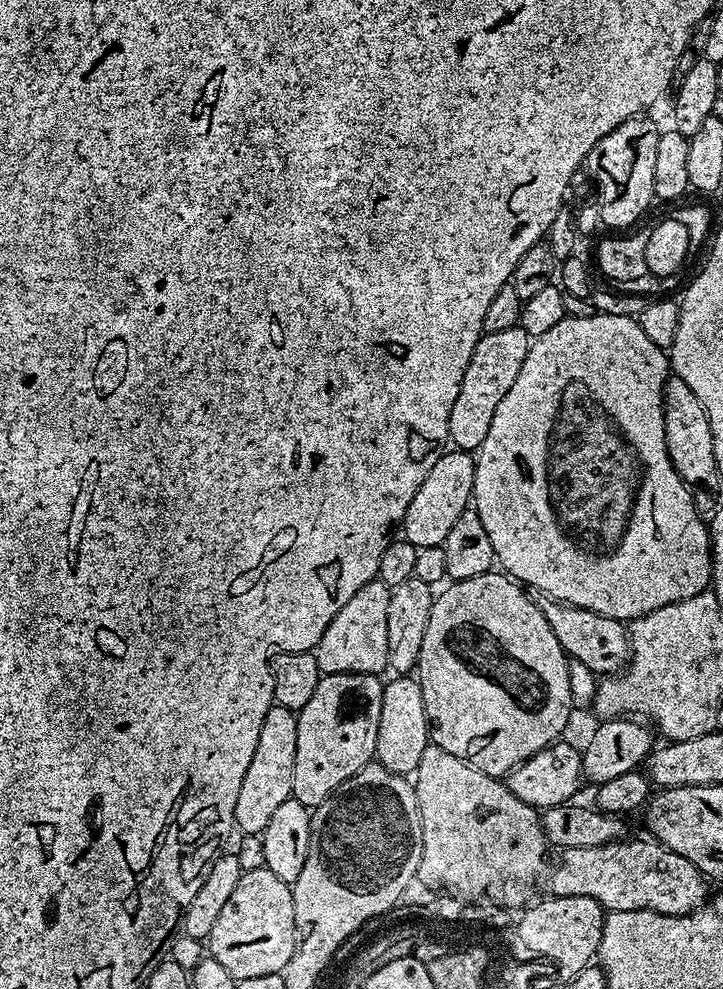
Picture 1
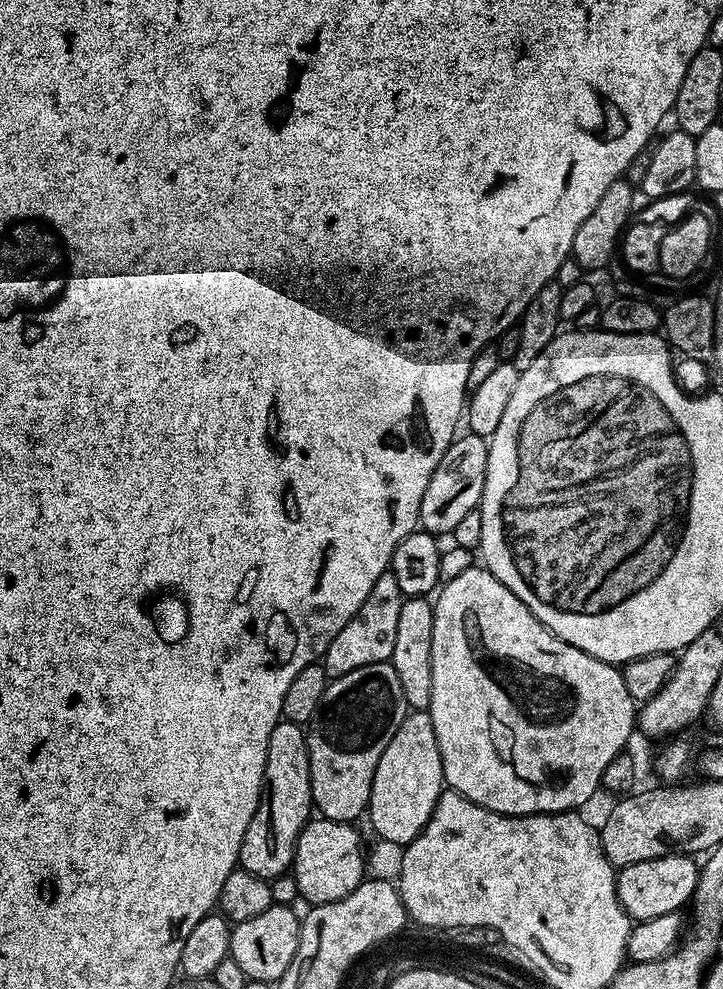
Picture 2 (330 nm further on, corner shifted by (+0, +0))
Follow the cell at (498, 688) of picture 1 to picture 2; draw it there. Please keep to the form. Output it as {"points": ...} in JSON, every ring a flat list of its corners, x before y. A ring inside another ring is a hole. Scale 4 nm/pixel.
{"points":[[474,566,466,570,466,574,458,574,458,578,447,581,435,597,432,613,432,697,426,710,434,722,434,738,438,742,445,785,470,802,507,816,539,816,546,812,580,810,596,791,601,791,603,771,616,755,629,747,627,744,632,728,634,732,638,724,638,704,632,699,630,690,626,690,623,671,615,664,602,662,570,646,565,640,559,640,505,584,498,582,498,578,494,578,494,574,483,566]]}

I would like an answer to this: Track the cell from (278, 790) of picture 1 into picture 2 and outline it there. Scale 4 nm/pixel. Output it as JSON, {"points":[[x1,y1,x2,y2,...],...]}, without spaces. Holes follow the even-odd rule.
{"points":[[281,719,280,723,274,726,274,730,270,730,260,805,256,808,254,818,250,818,250,826,242,842,239,867,245,872,265,878,280,876,289,871,300,831,313,812,308,738,305,729,301,725]]}

